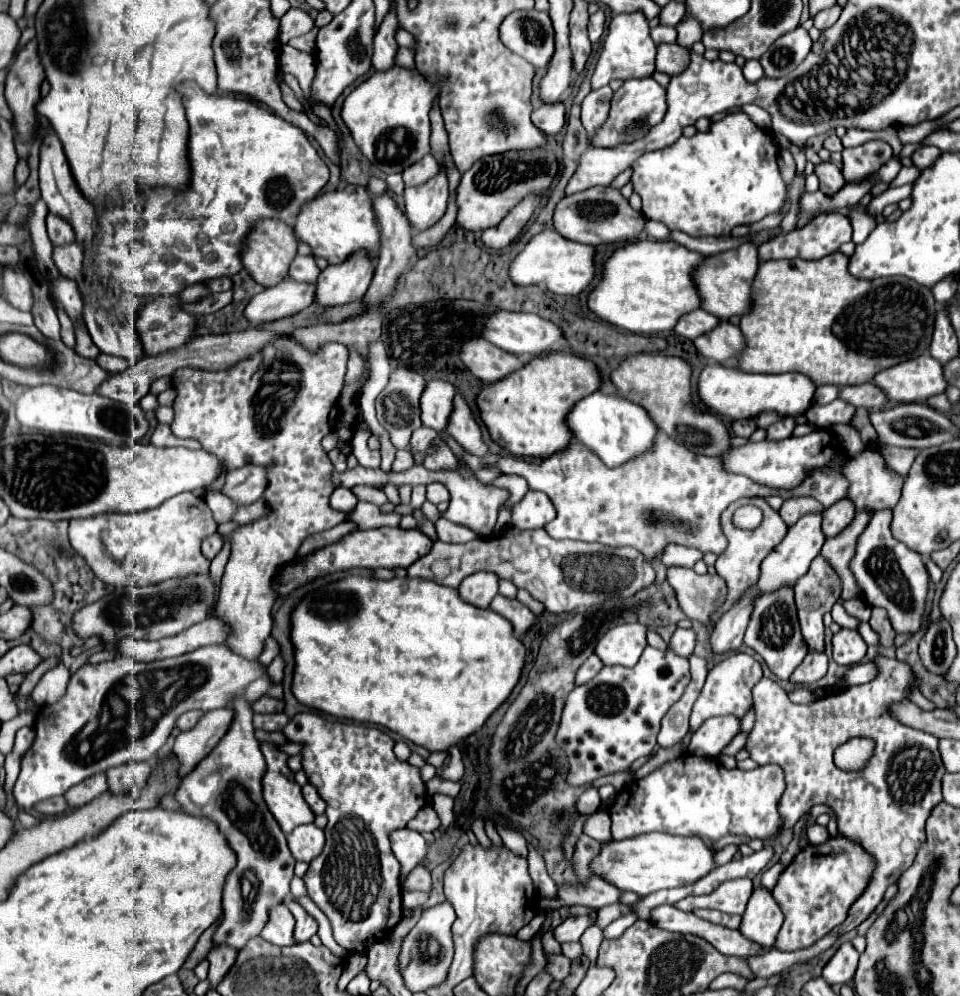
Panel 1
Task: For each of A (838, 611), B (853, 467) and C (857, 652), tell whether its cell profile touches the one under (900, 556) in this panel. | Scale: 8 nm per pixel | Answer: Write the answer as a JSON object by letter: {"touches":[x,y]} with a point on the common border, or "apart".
{"A":"apart","B":{"touches":[881,509]},"C":"apart"}

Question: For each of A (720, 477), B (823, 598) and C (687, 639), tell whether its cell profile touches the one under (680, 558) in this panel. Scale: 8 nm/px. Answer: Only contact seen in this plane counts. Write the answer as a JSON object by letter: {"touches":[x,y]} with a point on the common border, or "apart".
{"A":{"touches":[682,546]},"B":"apart","C":"apart"}

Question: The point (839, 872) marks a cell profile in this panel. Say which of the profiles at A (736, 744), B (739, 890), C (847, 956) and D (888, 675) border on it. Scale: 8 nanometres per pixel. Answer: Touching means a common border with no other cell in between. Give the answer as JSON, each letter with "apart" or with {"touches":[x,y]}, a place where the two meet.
{"A":"apart","B":"apart","C":"apart","D":{"touches":[852,902]}}

